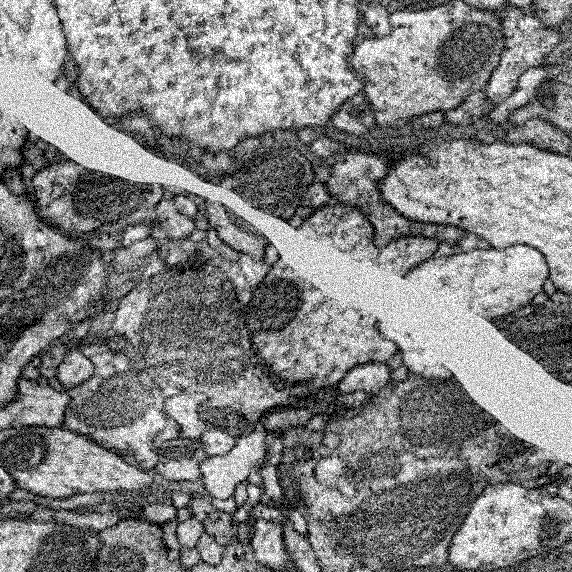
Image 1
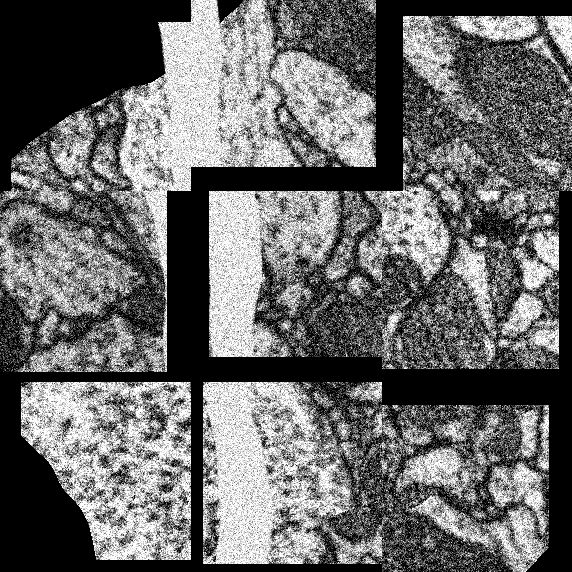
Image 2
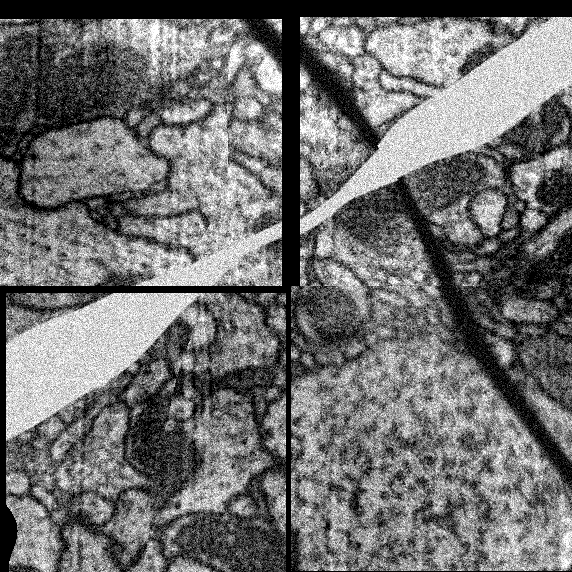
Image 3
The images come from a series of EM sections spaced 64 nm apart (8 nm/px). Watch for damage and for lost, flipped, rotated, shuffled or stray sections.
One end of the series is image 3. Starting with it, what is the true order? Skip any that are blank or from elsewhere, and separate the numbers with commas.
3, 1, 2

